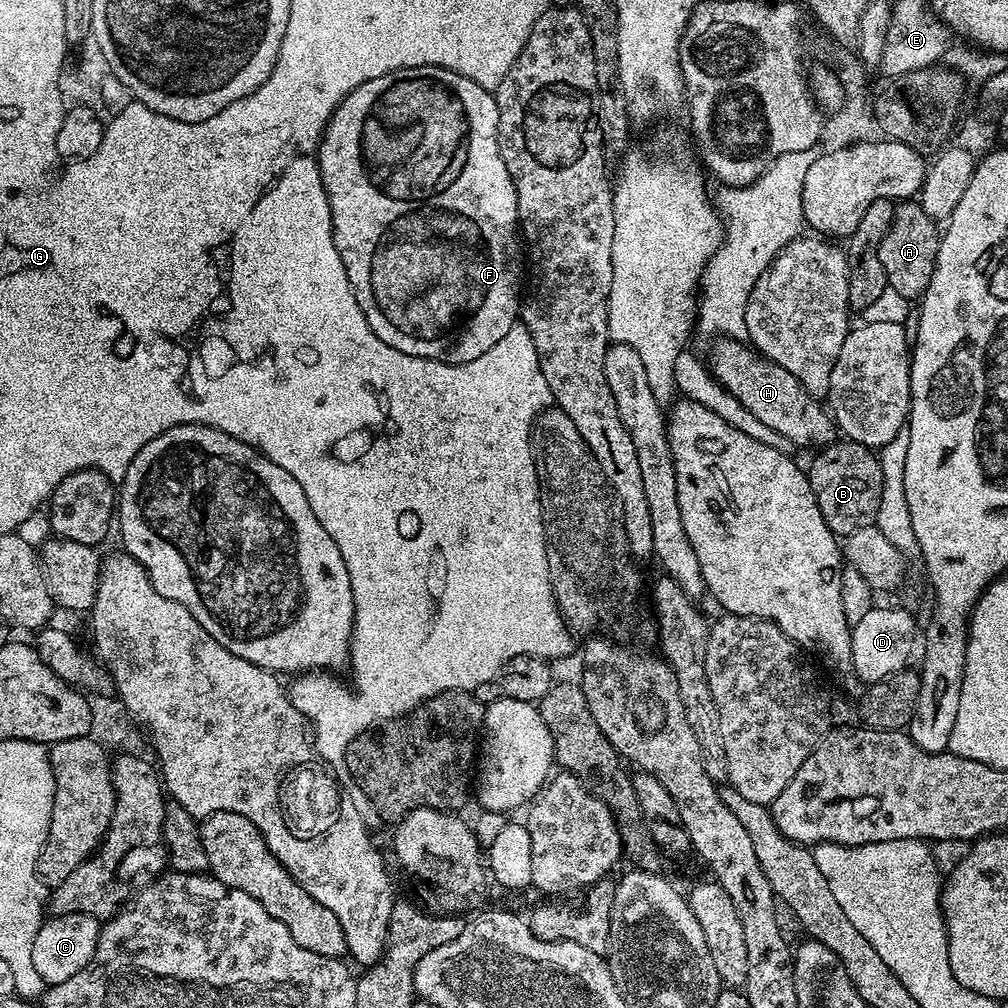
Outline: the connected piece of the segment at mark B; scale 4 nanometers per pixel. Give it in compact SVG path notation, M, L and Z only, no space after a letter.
M853 440L834 442L819 453L812 465L807 465L808 481L818 498L818 510L826 518L826 526L838 538L847 538L856 530L873 527L882 498L882 469L873 449L855 444Z

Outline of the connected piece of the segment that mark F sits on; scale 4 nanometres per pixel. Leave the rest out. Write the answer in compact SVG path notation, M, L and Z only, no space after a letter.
M434 66L399 68L390 74L382 74L382 78L367 80L334 110L320 140L318 159L330 202L332 233L334 246L338 246L338 258L342 258L342 266L346 266L350 286L370 330L374 330L374 334L378 334L386 346L407 356L443 360L446 364L465 364L474 362L474 358L482 358L486 350L498 348L503 340L507 340L508 333L517 327L518 313L522 308L522 252L520 256L516 191L506 170L506 162L502 162L502 154L498 150L498 106L495 95L489 89L478 86L478 82L462 74Z

